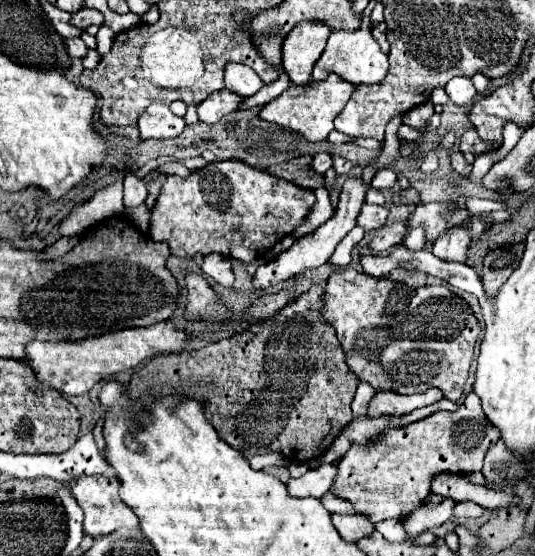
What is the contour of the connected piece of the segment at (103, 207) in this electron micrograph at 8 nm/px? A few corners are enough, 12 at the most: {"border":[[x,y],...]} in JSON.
{"border":[[122,180],[94,194],[60,224],[62,236],[122,214]]}

